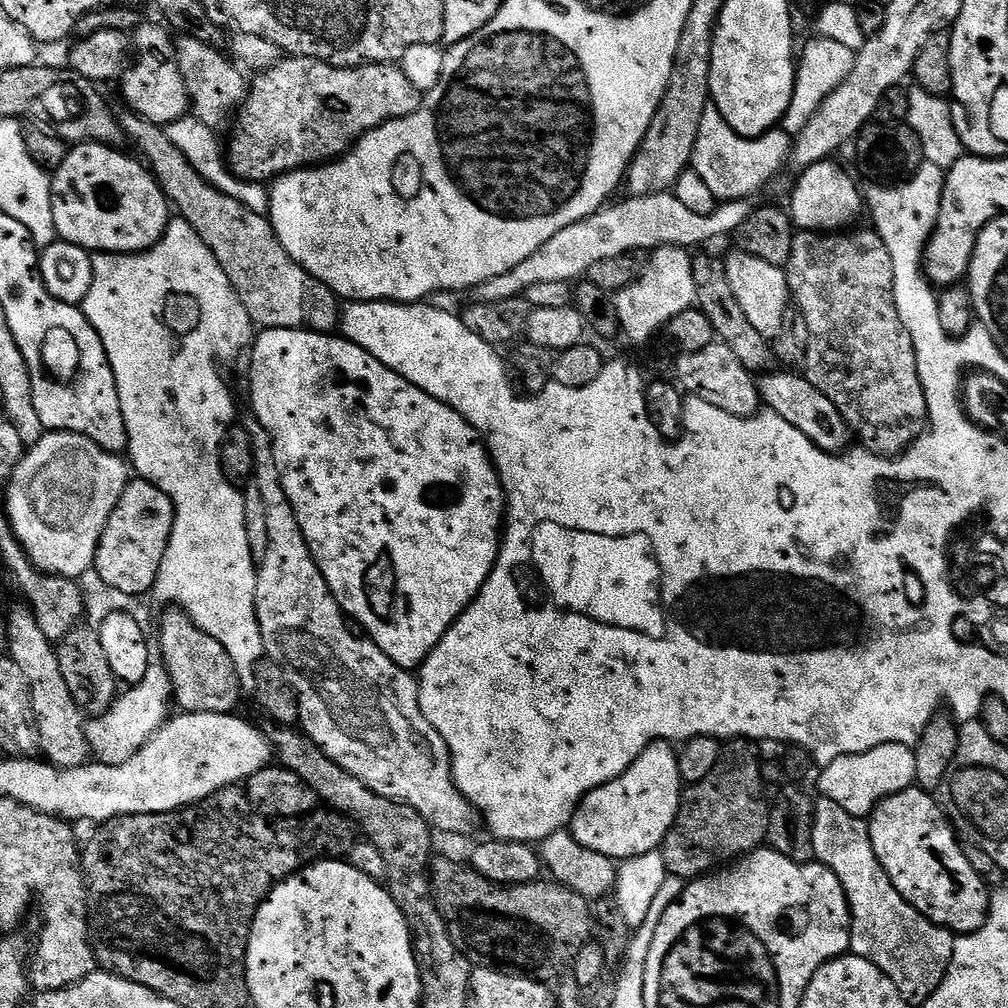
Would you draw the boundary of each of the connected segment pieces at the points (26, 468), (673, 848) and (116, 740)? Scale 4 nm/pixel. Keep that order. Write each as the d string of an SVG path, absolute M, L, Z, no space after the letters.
M45 431L40 441L25 451L6 485L6 511L12 533L24 548L29 562L42 573L65 576L68 580L79 581L83 572L91 573L102 530L106 528L106 522L114 506L118 504L118 498L124 493L129 479L130 468L123 455L102 450L102 446L82 434Z
M736 738L731 741L732 744L723 749L720 754L720 761L718 766L714 766L714 770L710 770L710 774L706 774L706 778L702 778L702 782L697 784L689 784L683 789L680 798L680 809L676 815L674 826L666 834L662 845L662 853L664 855L665 865L668 867L669 873L673 876L679 876L685 882L691 882L705 874L711 873L713 870L719 869L721 866L727 865L729 862L741 857L747 856L748 853L756 851L767 841L768 838L768 810L769 805L766 803L766 796L764 800L764 789L766 783L761 776L761 761L756 761L756 756L751 752L749 741L743 738Z
M149 663L146 678L142 678L142 682L121 691L108 711L87 721L88 747L95 759L101 764L121 764L134 758L137 750L169 719L168 700L170 704L171 696L172 685L168 682L168 671L164 669L163 663Z

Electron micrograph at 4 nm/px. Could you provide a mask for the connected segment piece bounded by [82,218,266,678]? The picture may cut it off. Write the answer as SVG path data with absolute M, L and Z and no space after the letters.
M179 218L169 219L164 236L152 248L146 252L134 252L131 254L117 254L114 252L102 252L92 257L92 281L90 282L90 294L86 294L82 305L84 316L94 326L98 338L102 338L102 346L106 350L106 358L110 362L110 370L114 370L114 382L118 386L118 402L122 410L122 418L126 422L126 434L128 435L127 459L139 479L150 482L162 490L172 499L174 514L174 530L170 534L170 542L166 546L166 558L162 558L162 566L158 570L154 596L164 603L164 606L180 608L193 622L198 625L214 642L222 642L226 654L236 667L236 673L241 678L250 678L258 666L258 662L265 659L266 653L262 634L256 617L256 569L258 561L250 554L250 542L246 539L246 506L244 505L243 491L237 485L229 482L224 477L224 471L220 465L220 443L233 427L236 416L236 404L232 401L232 392L228 389L226 381L220 377L220 364L216 359L219 356L228 356L231 352L240 352L249 347L254 340L254 325L246 306L238 298L230 278L218 266L214 254L198 238L194 226L190 222Z

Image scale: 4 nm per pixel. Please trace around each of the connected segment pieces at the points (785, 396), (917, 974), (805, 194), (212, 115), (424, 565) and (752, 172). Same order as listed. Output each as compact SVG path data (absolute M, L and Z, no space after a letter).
M773 370L759 377L758 389L767 411L778 414L778 418L786 418L794 430L802 430L802 434L806 434L806 438L810 438L810 442L814 442L814 446L823 452L840 454L851 445L848 443L853 443L854 437L848 423L838 408L830 402L830 398L826 398L826 394L822 394L822 390L811 384L807 376L792 370Z
M823 798L815 801L812 810L812 841L814 842L814 857L824 867L829 868L838 882L842 882L842 890L848 899L848 909L852 915L852 947L851 955L866 958L866 962L872 962L898 986L898 990L914 1006L923 1006L938 990L942 978L946 978L946 970L954 958L954 946L956 936L949 928L935 924L926 919L898 890L894 890L894 882L882 870L882 862L878 862L878 854L874 854L874 846L870 842L867 819L846 814L838 802L830 802Z
M831 159L823 160L821 164L815 164L809 168L803 169L799 173L800 176L796 180L796 189L792 192L792 208L790 207L790 215L793 225L801 232L819 232L821 234L836 234L841 230L848 230L853 227L852 224L860 216L860 208L865 207L866 200L862 195L862 188L852 181L852 176L844 168L832 164Z
M180 36L175 45L176 59L180 61L182 78L186 82L191 115L201 120L207 128L221 130L227 126L231 116L233 119L248 94L250 84L245 73L223 51L220 53L217 47L198 42L198 38Z
M266 328L255 337L251 352L252 365L248 368L248 392L252 395L250 412L270 438L272 457L282 478L282 490L286 490L286 498L290 498L290 506L294 506L298 526L302 526L302 538L306 538L306 546L310 546L310 554L318 570L322 570L322 578L326 578L345 617L356 619L368 631L365 632L367 639L377 644L386 658L395 662L398 668L419 669L446 630L452 628L452 621L474 602L500 553L502 529L506 524L504 487L480 433L468 425L462 414L438 402L438 398L426 394L378 362L378 358L366 354L362 346L344 339L343 335Z
M708 103L706 114L702 114L702 126L698 126L698 142L694 146L691 167L702 174L702 182L714 190L717 201L727 202L730 200L747 200L755 197L759 188L764 188L780 172L783 164L787 165L790 160L790 137L783 130L773 130L764 136L753 136L751 138L740 136L733 128L718 114L716 107Z

